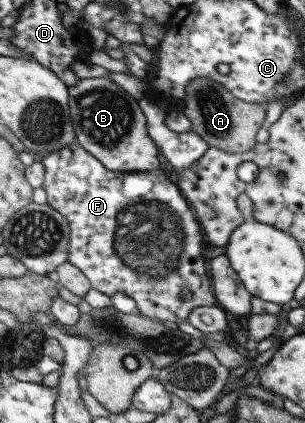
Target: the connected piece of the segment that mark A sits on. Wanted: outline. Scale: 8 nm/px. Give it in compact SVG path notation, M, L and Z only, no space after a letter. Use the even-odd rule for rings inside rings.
M196 77L185 84L186 96L180 111L191 124L191 129L202 137L210 147L224 149L229 153L247 151L253 147L257 130L264 125L265 108L263 104L250 104L238 100L210 77Z

